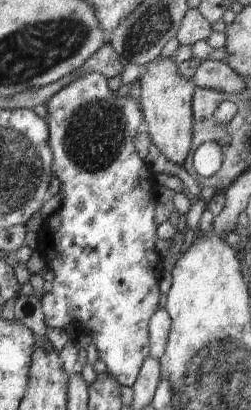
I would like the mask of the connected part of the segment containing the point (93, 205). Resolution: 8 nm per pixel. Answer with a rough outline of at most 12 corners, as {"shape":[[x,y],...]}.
{"shape":[[102,73],[46,102],[61,206],[44,323],[132,387],[150,356],[159,184]]}

